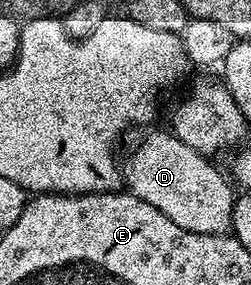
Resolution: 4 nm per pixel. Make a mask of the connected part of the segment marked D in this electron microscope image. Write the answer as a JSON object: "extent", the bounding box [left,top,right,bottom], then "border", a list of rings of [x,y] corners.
{"extent":[122,128,233,234],"border":[[[148,128],[141,133],[145,134],[141,136],[140,143],[129,152],[125,162],[123,159],[122,178],[127,189],[134,196],[146,200],[146,204],[158,208],[158,212],[162,212],[162,216],[166,216],[166,220],[174,220],[174,224],[178,224],[178,228],[186,228],[186,232],[228,234],[232,229],[233,183],[227,177],[224,179],[208,163],[211,161],[205,155],[194,152],[194,148],[182,144],[182,140],[178,140],[176,134],[167,129],[164,129],[165,131],[152,129],[156,128]]]}

